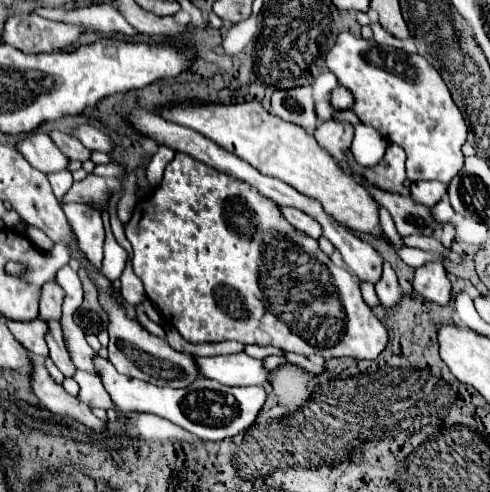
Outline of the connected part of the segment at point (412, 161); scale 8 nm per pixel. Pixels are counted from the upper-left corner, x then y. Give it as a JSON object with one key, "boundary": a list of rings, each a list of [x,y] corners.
{"boundary":[[[349,35],[347,39],[351,43],[351,51],[353,41],[357,43],[357,95],[353,111],[359,115],[361,123],[375,127],[389,143],[399,145],[407,153],[409,180],[438,180],[449,184],[461,171],[461,147],[467,141],[469,127],[439,71],[425,61],[425,57],[413,53],[407,55],[407,65],[415,67],[415,77],[409,79],[405,75],[397,75],[367,61],[365,55],[369,49],[379,47],[375,41],[365,41],[355,35]]]}

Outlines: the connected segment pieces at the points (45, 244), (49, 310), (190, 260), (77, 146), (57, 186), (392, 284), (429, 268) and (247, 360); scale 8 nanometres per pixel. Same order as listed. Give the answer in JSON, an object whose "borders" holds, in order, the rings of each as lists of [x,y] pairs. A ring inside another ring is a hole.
{"borders":[[[[26,225],[26,231],[32,242],[42,250],[49,250],[53,247],[53,241],[43,231],[31,225]]],[[[47,283],[43,287],[43,295],[39,301],[39,317],[43,321],[59,321],[61,319],[61,303],[63,303],[63,291],[57,283]]],[[[177,151],[173,161],[165,169],[163,181],[151,191],[151,195],[147,199],[141,199],[137,203],[133,217],[127,223],[125,235],[133,245],[133,259],[131,259],[133,271],[137,275],[137,267],[139,267],[139,279],[145,285],[145,293],[147,293],[149,301],[155,303],[159,307],[161,315],[177,327],[177,331],[181,333],[183,339],[187,339],[191,343],[231,339],[231,341],[239,341],[243,345],[273,345],[283,351],[293,351],[293,353],[299,353],[305,357],[319,355],[323,359],[333,359],[333,357],[375,359],[387,345],[387,329],[379,323],[379,319],[373,315],[373,311],[365,305],[365,301],[359,293],[359,287],[353,283],[351,275],[345,269],[333,265],[333,261],[319,249],[317,239],[305,237],[305,233],[293,229],[293,225],[289,225],[283,219],[277,205],[273,201],[269,201],[267,197],[261,197],[261,193],[257,193],[257,189],[253,189],[245,181],[237,181],[235,177],[229,177],[227,173],[221,173],[221,171],[205,165],[203,161],[197,161],[195,157],[189,157],[187,153]],[[263,249],[265,249],[265,283],[261,283]]],[[[53,131],[49,133],[51,139],[57,143],[59,149],[63,149],[63,153],[69,157],[69,159],[77,159],[77,161],[87,161],[91,157],[91,151],[87,151],[81,141],[77,141],[75,137],[67,135],[67,133],[59,133],[59,131]]],[[[61,171],[61,173],[53,173],[51,177],[47,175],[47,179],[49,179],[51,187],[53,187],[53,193],[55,193],[57,201],[61,203],[63,197],[65,197],[65,193],[67,193],[67,191],[71,189],[71,185],[73,185],[71,173],[69,173],[69,171]]],[[[389,263],[383,265],[383,277],[381,277],[379,285],[375,285],[375,291],[377,291],[379,301],[385,309],[389,309],[389,307],[397,305],[397,301],[401,301],[403,291],[401,291],[401,287],[397,283],[397,275]]],[[[429,263],[415,271],[413,289],[417,295],[421,295],[429,303],[437,303],[441,307],[449,305],[453,299],[453,283],[447,277],[447,271],[443,263]]],[[[247,353],[223,355],[223,357],[195,357],[195,363],[203,377],[221,381],[223,385],[263,385],[269,381],[269,371],[261,359],[253,359]]]]}

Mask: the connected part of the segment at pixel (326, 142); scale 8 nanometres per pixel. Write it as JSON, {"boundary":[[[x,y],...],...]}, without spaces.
{"boundary":[[[335,119],[323,121],[315,131],[315,139],[323,149],[327,149],[335,157],[335,161],[345,171],[349,171],[343,151],[349,149],[351,141],[353,141],[353,125],[351,123],[343,123],[343,121],[335,121]]]}

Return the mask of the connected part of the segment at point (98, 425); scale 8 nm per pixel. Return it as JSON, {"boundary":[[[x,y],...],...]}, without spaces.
{"boundary":[[[33,359],[33,391],[39,397],[41,405],[45,405],[51,413],[61,415],[61,417],[71,417],[75,421],[79,421],[81,425],[85,425],[91,431],[103,433],[107,429],[107,423],[97,419],[91,409],[87,409],[83,403],[79,403],[77,397],[69,395],[61,385],[57,385],[51,375],[47,373],[45,365],[41,359]]]}

